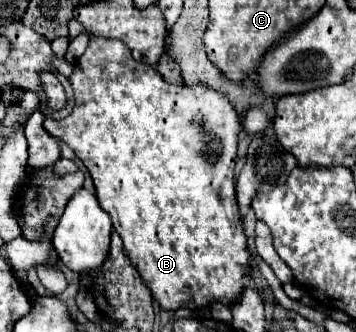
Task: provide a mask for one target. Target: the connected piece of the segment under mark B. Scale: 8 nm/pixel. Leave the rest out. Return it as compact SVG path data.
M91 38L89 40L89 46L87 46L85 54L79 58L77 68L71 74L69 82L71 82L73 92L75 92L73 114L63 118L63 120L47 118L43 122L43 126L51 136L69 144L75 150L77 158L87 166L87 170L93 178L93 184L95 184L95 194L99 198L99 204L111 216L115 232L121 234L121 238L123 238L125 254L127 254L129 262L137 268L137 272L141 274L145 286L151 290L153 300L163 310L209 308L213 302L233 306L239 300L241 292L245 290L243 278L249 274L251 254L247 250L247 238L245 238L245 232L241 226L241 216L239 216L237 198L235 198L235 158L237 158L237 134L241 130L241 124L239 124L237 112L233 110L229 100L223 94L209 90L207 86L173 86L173 84L165 82L159 76L159 72L153 70L153 66L143 64L143 62L135 62L129 48L123 42L109 40L109 38Z

